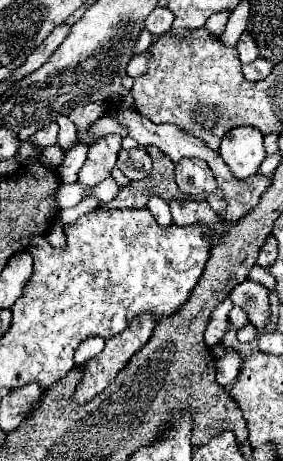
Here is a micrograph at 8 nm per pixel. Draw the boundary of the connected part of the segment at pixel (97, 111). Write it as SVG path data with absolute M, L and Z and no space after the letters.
M86 104L86 106L78 106L70 112L70 120L76 124L76 130L78 130L78 136L80 136L80 142L86 144L86 146L92 146L94 142L98 142L98 136L92 136L90 134L90 126L100 118L104 116L106 110L110 110L112 106L92 106L92 104Z

